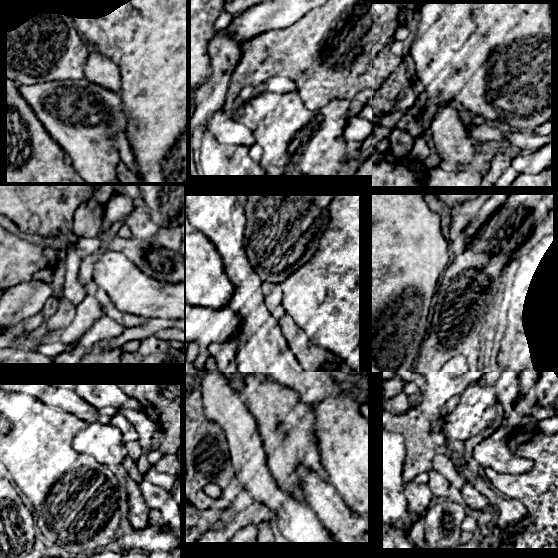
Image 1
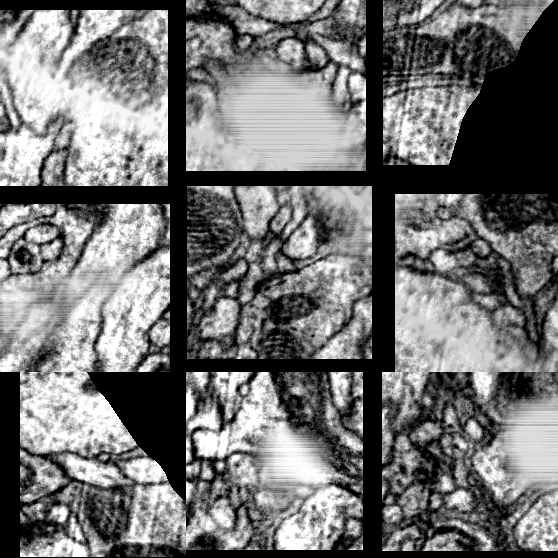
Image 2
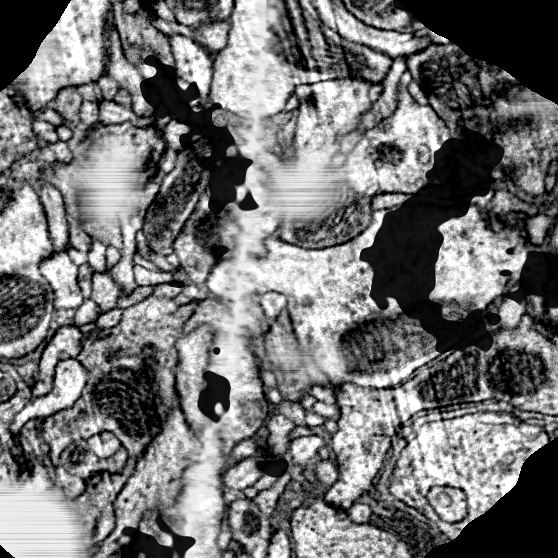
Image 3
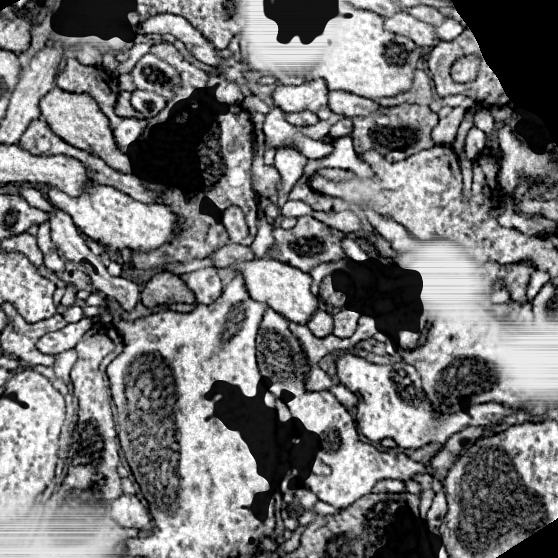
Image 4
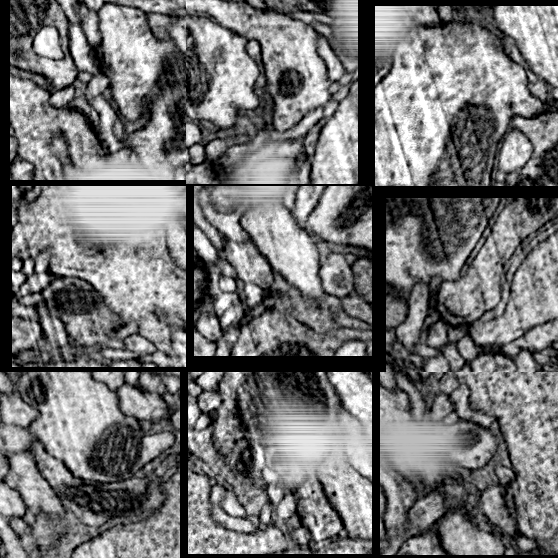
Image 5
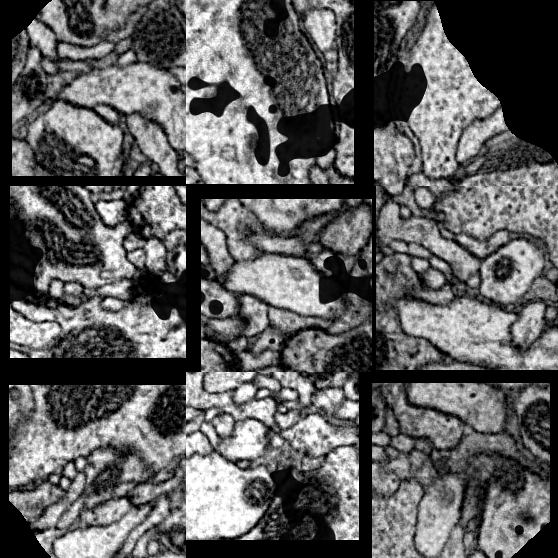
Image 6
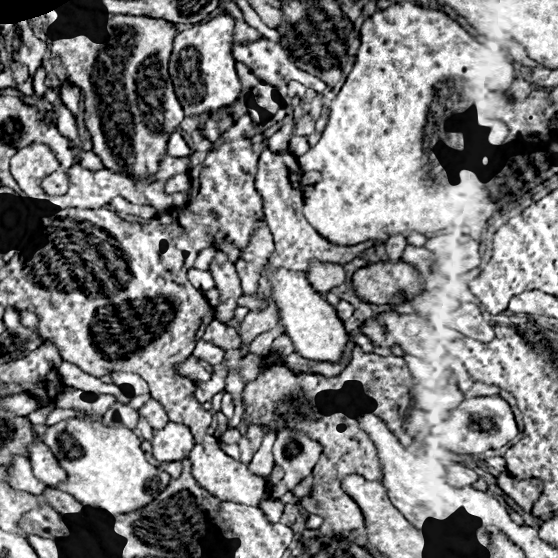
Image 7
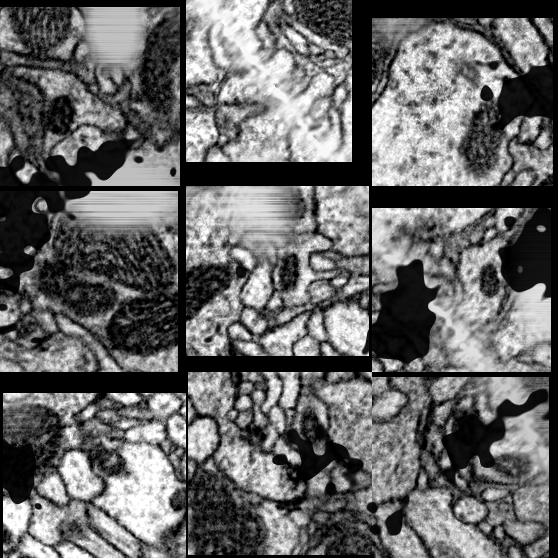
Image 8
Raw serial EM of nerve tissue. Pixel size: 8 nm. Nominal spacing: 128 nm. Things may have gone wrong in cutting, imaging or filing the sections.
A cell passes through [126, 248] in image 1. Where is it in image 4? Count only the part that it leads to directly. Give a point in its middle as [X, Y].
[308, 242]

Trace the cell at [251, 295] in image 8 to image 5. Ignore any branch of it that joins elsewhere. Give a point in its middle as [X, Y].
[230, 223]

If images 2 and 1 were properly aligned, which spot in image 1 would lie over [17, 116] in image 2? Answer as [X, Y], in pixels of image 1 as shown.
[242, 355]

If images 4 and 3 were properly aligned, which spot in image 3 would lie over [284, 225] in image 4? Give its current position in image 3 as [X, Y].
[192, 278]

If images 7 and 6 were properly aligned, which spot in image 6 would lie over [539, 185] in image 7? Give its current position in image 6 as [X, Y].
[410, 44]

